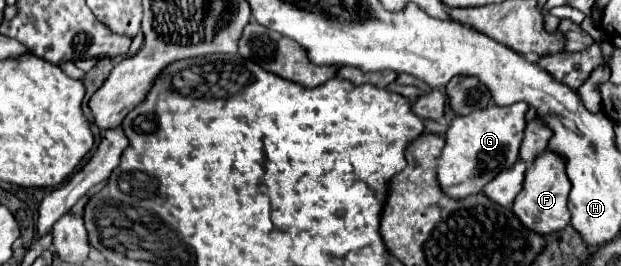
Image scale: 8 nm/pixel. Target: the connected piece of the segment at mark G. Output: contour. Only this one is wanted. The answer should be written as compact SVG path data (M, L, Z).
M516 102L512 106L490 104L466 116L456 116L446 132L446 146L438 158L438 180L446 194L468 198L478 194L502 168L510 168L520 158L520 144L526 130L528 104Z

